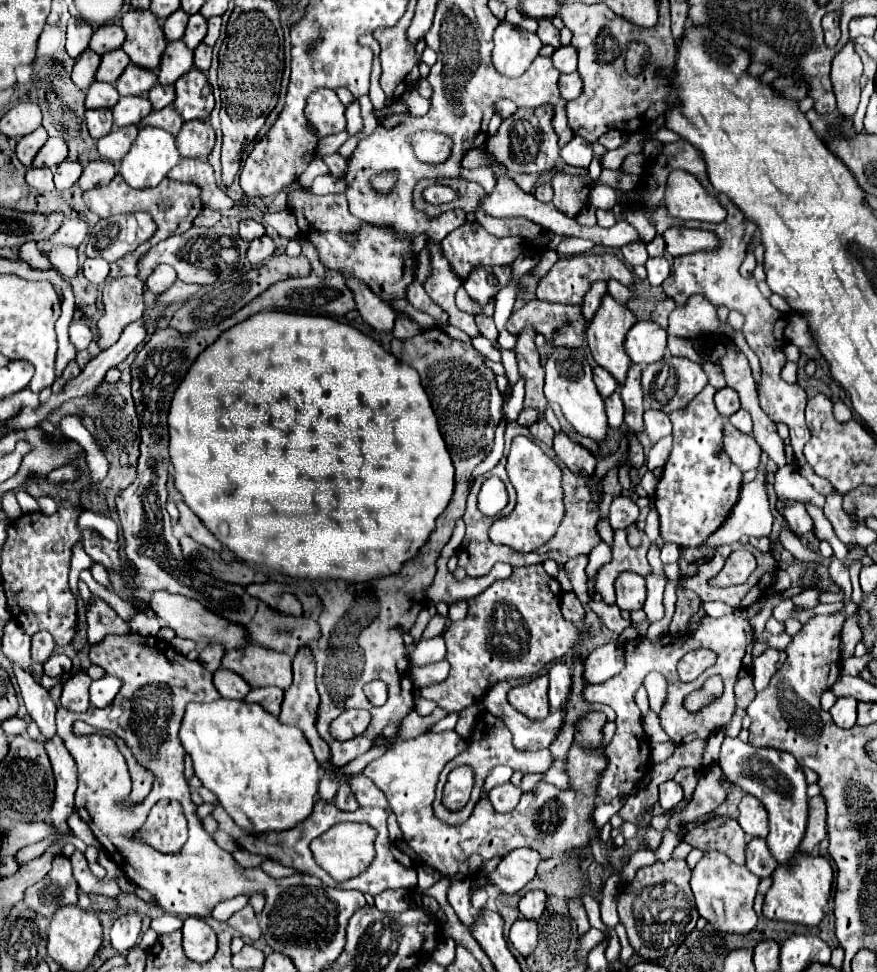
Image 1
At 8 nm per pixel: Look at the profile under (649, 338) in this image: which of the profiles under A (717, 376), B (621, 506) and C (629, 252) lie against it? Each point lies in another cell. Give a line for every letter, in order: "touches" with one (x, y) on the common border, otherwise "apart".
A: apart
B: apart
C: apart

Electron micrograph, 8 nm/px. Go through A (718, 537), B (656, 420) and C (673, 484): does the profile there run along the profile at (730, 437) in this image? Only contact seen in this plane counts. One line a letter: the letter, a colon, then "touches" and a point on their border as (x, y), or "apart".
A: touches (759, 460)
B: apart
C: touches (725, 451)

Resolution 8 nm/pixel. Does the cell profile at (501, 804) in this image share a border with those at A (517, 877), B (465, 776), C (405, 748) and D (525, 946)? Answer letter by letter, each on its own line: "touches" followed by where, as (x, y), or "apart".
A: apart
B: apart
C: touches (505, 811)
D: apart

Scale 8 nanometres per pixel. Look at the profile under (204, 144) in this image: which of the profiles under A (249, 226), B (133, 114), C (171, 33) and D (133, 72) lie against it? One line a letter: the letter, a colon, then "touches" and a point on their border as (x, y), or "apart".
A: apart
B: apart
C: apart
D: apart

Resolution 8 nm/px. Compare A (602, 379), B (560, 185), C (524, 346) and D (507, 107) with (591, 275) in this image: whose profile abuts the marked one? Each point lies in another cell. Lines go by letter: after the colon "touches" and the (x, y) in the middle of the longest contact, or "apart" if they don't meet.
A: apart
B: apart
C: apart
D: apart

